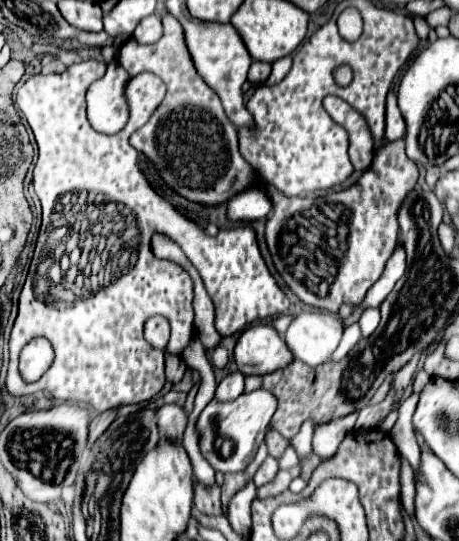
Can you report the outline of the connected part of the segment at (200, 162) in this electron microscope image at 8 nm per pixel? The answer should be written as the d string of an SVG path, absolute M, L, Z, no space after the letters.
M171 16L163 17L163 34L157 43L141 45L131 37L119 47L117 61L131 77L151 71L167 85L163 103L155 109L149 123L131 135L129 143L155 165L159 177L177 195L205 207L217 207L239 191L249 189L261 175L241 157L237 127L225 115L217 93L195 71L183 39L183 28Z

